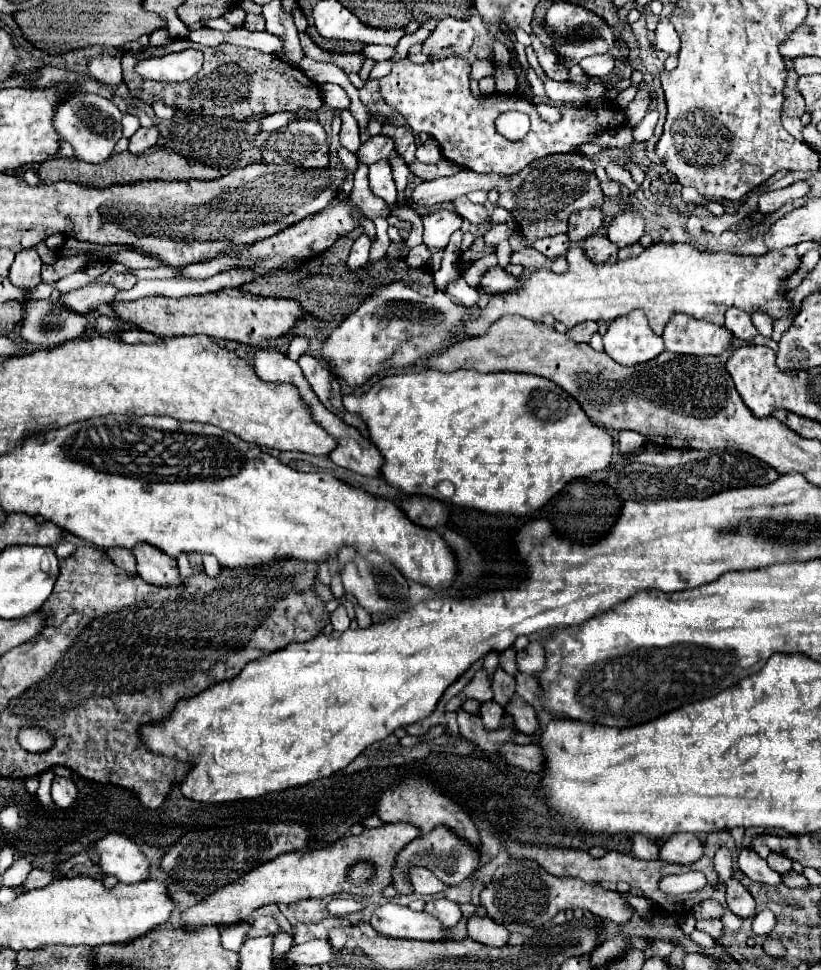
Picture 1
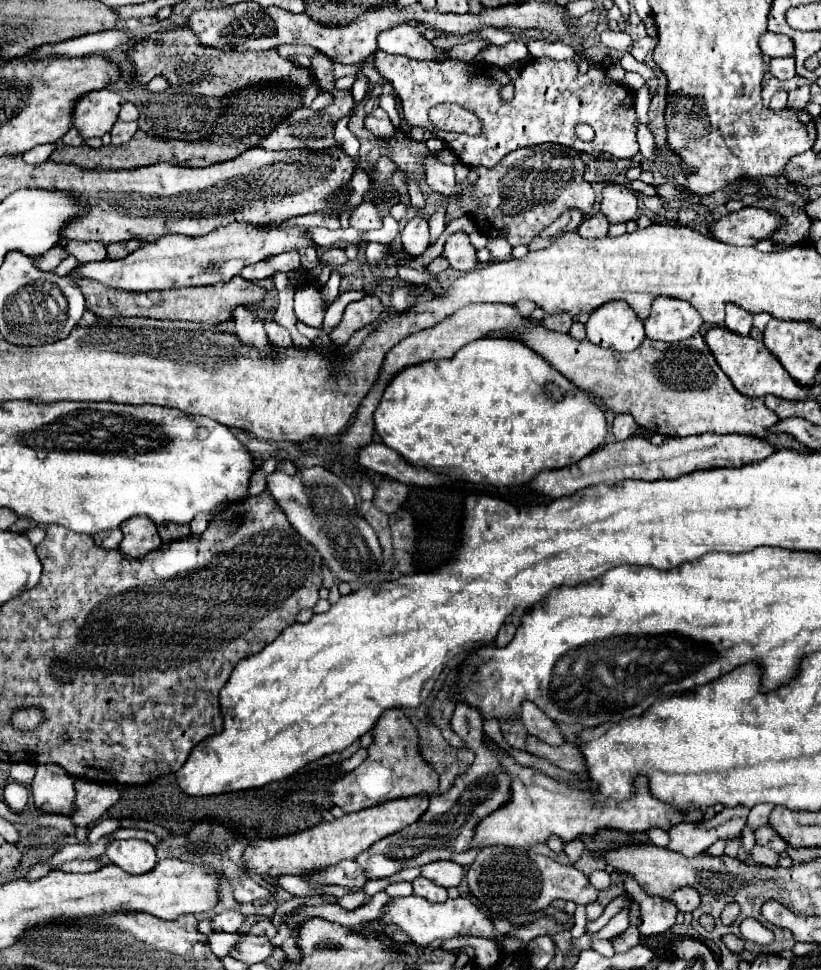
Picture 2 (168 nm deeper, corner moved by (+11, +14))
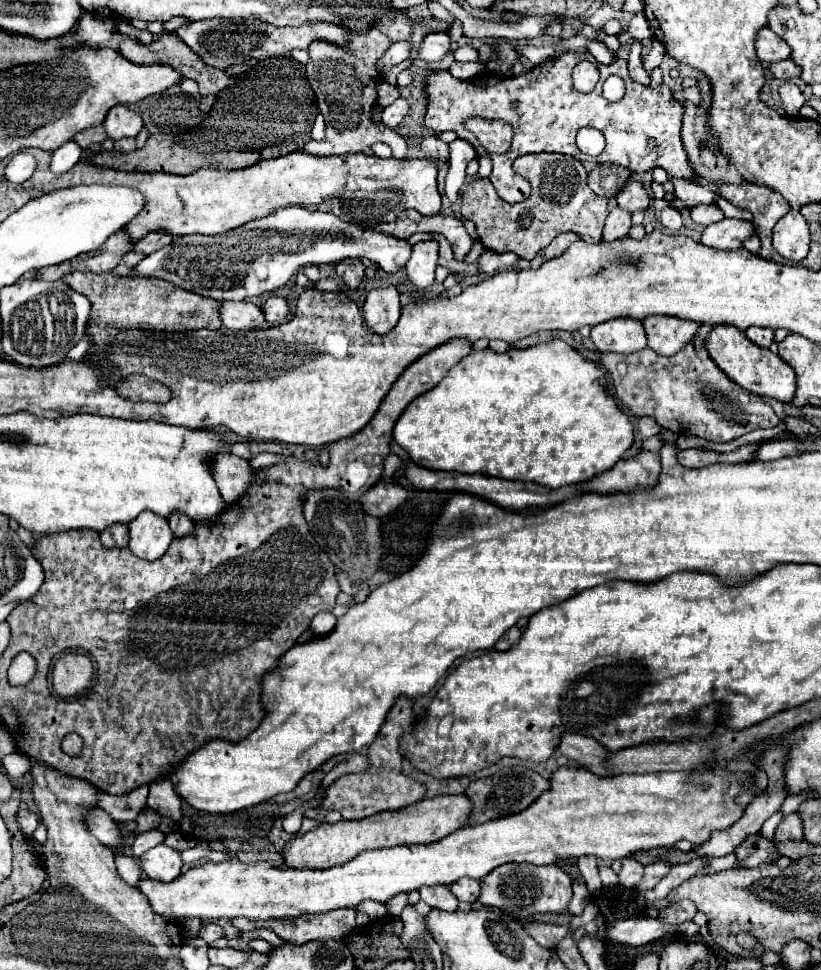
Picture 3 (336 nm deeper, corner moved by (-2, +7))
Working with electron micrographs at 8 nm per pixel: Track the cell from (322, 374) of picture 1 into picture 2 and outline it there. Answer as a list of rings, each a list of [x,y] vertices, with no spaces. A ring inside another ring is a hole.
[[[266,320],[266,322],[264,322],[264,328],[266,328],[268,338],[270,338],[274,344],[280,344],[280,346],[292,346],[290,332],[288,332],[286,328],[282,328],[280,324],[276,324],[274,320]]]

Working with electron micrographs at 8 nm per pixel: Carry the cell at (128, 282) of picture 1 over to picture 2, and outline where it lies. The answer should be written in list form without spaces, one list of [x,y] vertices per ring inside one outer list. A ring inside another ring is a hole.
[[[132,238],[132,240],[126,240],[126,242],[120,242],[120,244],[110,244],[108,246],[108,258],[126,258],[128,254],[132,254],[136,248],[140,248],[140,240],[138,238]]]

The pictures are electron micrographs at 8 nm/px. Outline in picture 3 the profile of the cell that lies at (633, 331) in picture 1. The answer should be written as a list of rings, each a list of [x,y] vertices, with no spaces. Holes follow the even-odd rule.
[[[611,319],[591,329],[591,339],[597,351],[635,353],[647,347],[647,335],[641,321],[635,319]]]

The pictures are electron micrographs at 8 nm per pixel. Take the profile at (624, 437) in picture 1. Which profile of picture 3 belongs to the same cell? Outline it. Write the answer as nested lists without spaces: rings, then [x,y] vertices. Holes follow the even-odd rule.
[[[641,417],[637,421],[637,429],[639,429],[639,435],[641,435],[643,441],[649,439],[649,437],[653,437],[653,435],[657,435],[661,431],[661,427],[651,417]]]

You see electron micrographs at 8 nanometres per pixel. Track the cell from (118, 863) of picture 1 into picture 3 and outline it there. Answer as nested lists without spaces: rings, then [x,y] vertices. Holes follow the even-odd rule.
[[[157,845],[139,857],[139,865],[141,865],[141,871],[149,879],[167,883],[167,881],[173,881],[181,873],[183,861],[179,857],[179,851],[167,845]]]

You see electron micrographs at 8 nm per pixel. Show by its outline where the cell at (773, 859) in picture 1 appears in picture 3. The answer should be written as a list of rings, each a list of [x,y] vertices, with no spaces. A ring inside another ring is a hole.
[[[791,813],[787,817],[783,817],[783,821],[779,823],[773,843],[781,843],[781,841],[801,841],[803,839],[803,827],[801,827],[801,819],[797,813]]]

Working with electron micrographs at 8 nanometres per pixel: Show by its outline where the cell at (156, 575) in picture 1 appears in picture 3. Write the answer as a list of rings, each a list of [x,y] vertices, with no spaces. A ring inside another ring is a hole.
[[[143,513],[133,523],[129,523],[129,533],[129,549],[145,561],[159,559],[173,541],[167,519],[153,513]]]

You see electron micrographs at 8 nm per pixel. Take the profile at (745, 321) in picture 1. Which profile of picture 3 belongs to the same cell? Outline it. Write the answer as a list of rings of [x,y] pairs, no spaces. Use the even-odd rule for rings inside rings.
[[[749,327],[745,329],[745,335],[759,347],[769,347],[773,343],[773,331],[765,327]]]

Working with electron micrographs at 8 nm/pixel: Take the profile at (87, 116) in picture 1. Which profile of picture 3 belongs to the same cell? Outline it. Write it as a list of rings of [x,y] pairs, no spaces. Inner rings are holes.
[[[115,105],[113,111],[107,113],[103,127],[109,139],[121,139],[121,137],[137,137],[143,123],[141,123],[141,115],[135,113],[133,109],[125,107],[125,105]]]

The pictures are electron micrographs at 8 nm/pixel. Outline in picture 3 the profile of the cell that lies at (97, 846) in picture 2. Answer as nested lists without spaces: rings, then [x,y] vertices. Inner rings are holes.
[[[147,831],[147,833],[141,833],[141,835],[135,837],[133,843],[131,843],[133,857],[139,857],[139,855],[145,853],[147,849],[159,845],[161,841],[163,841],[163,833],[161,833],[161,831]]]

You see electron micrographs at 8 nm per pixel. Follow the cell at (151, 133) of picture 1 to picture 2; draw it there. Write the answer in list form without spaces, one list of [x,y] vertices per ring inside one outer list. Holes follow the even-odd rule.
[[[118,120],[116,124],[114,124],[114,128],[112,128],[112,144],[114,146],[122,146],[122,144],[126,144],[132,136],[134,136],[134,132],[138,130],[138,124],[136,122],[122,122],[122,120]]]

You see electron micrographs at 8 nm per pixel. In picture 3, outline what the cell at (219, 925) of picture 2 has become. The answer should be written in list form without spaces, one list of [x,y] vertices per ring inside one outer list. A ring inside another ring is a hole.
[[[205,923],[203,929],[199,931],[199,937],[205,939],[207,943],[215,943],[217,939],[221,939],[225,933],[223,933],[223,927],[215,925],[215,923]]]

